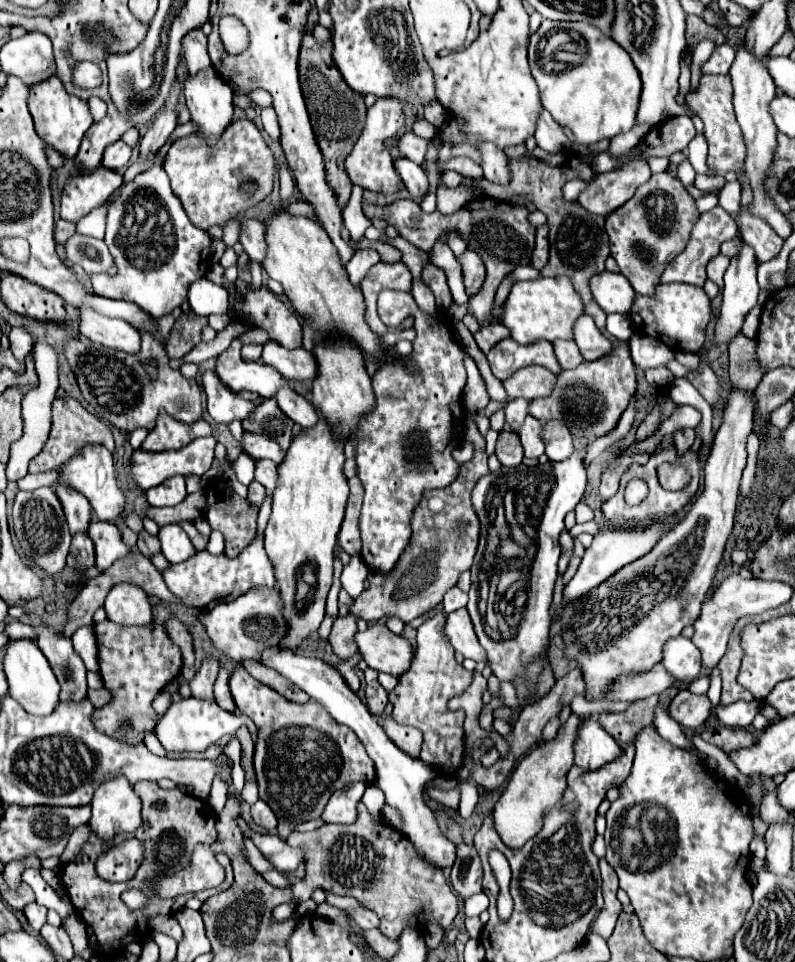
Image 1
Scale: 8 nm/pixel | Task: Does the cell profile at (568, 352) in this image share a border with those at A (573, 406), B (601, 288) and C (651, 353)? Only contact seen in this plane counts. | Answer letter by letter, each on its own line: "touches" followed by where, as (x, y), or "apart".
A: touches (574, 367)
B: apart
C: apart

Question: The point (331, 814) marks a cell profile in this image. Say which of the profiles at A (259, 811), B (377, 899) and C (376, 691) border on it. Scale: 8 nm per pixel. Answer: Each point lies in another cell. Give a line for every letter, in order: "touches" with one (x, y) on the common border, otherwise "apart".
A: apart
B: touches (347, 824)
C: apart

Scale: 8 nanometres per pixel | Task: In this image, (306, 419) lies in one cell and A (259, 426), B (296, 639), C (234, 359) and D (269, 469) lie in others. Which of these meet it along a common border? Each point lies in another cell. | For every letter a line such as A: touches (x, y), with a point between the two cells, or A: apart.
A: touches (283, 411)
B: touches (313, 426)
C: touches (293, 391)
D: apart

